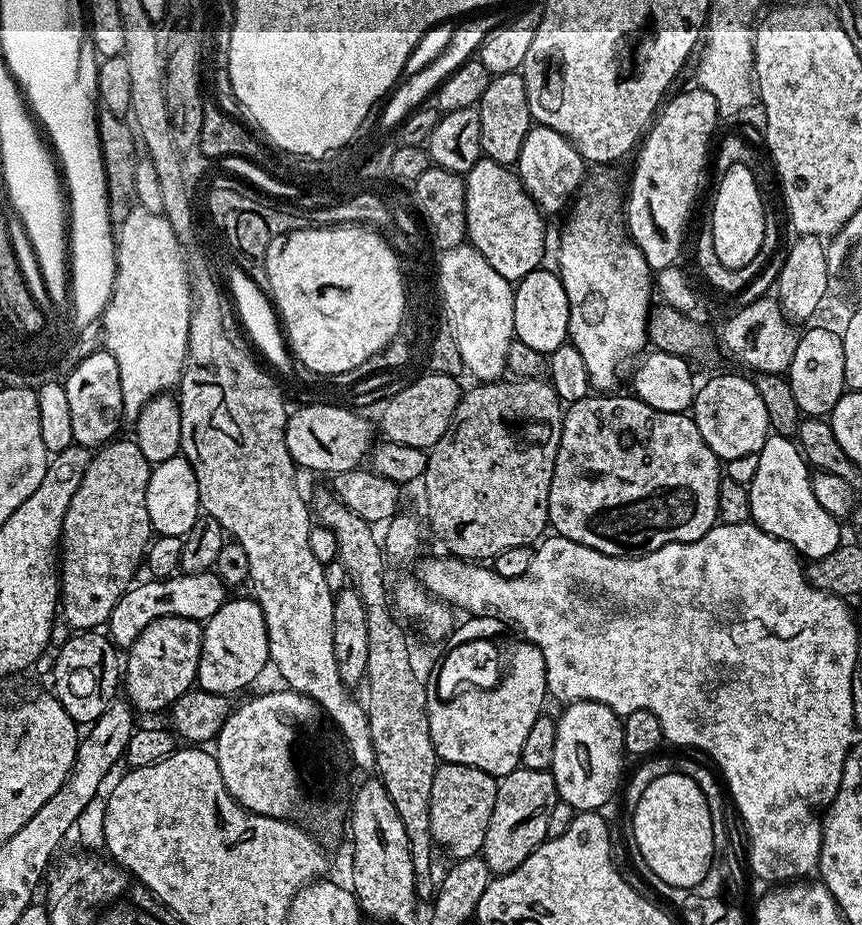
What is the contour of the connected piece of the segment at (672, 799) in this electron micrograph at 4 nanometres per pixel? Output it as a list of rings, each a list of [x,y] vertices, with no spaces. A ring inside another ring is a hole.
[[[681,772],[663,774],[650,782],[631,812],[630,840],[638,846],[642,858],[663,882],[675,888],[693,888],[706,878],[708,867],[712,865],[713,819],[714,813],[694,778],[686,778]]]

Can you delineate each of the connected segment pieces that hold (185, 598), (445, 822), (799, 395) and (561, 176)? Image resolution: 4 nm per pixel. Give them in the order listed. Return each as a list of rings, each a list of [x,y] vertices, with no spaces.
[[[215,571],[199,572],[198,574],[173,574],[167,578],[148,578],[145,584],[133,583],[127,592],[118,598],[118,606],[110,614],[106,625],[107,635],[117,649],[127,650],[158,618],[190,618],[206,622],[229,599],[230,588],[221,582]]]
[[[441,763],[434,774],[430,793],[430,830],[433,841],[440,844],[456,860],[481,855],[486,826],[494,814],[497,777],[486,774],[474,766]]]
[[[808,328],[800,332],[798,350],[794,350],[794,362],[786,373],[794,402],[805,417],[827,417],[834,410],[838,398],[846,391],[846,354],[844,337],[832,328]]]
[[[534,126],[526,134],[526,142],[522,142],[522,154],[516,159],[514,168],[530,198],[534,198],[540,211],[545,214],[563,213],[586,179],[586,162],[576,147],[562,134],[539,126]]]

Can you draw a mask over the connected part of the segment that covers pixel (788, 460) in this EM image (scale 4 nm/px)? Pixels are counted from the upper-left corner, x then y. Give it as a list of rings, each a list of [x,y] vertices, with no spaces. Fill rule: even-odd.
[[[769,435],[758,453],[758,474],[748,485],[750,510],[756,527],[784,540],[809,561],[826,558],[842,543],[838,520],[822,508],[811,489],[810,465],[797,441],[787,436]]]

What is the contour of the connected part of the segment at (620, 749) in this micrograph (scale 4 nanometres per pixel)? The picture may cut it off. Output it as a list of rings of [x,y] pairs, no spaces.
[[[574,700],[556,720],[558,739],[554,742],[554,762],[550,769],[556,783],[556,795],[563,803],[577,812],[594,812],[603,809],[603,804],[621,787],[620,771],[624,768],[626,753],[622,742],[622,720],[610,706],[593,700]]]

